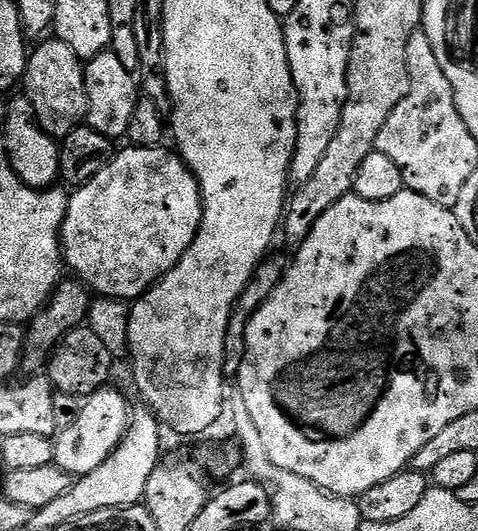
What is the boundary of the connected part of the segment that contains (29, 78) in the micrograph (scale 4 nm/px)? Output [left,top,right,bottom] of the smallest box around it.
[22,39,88,139]

